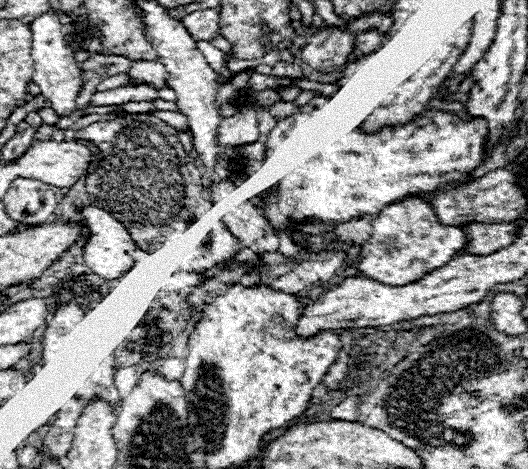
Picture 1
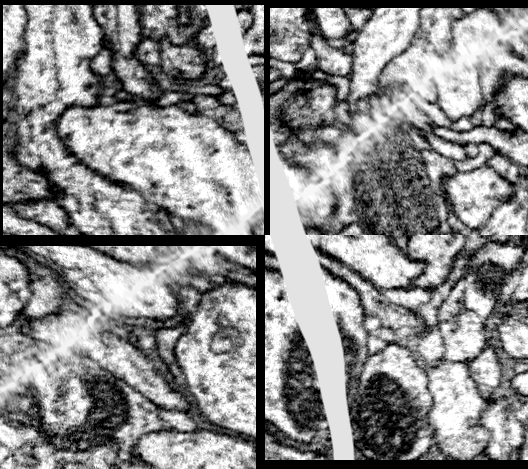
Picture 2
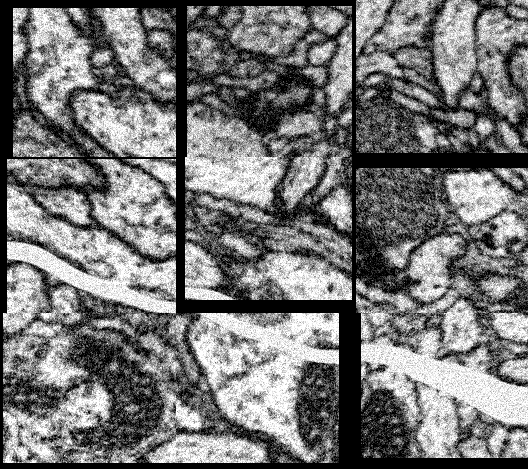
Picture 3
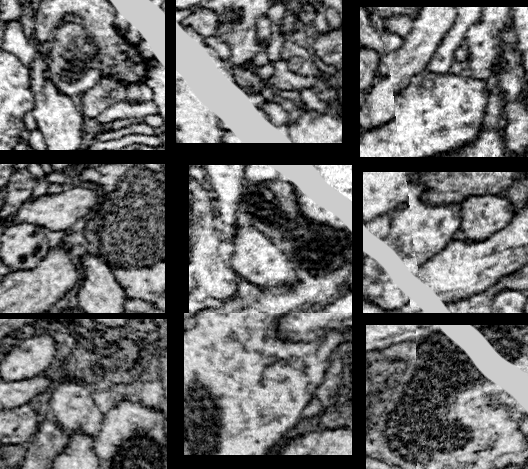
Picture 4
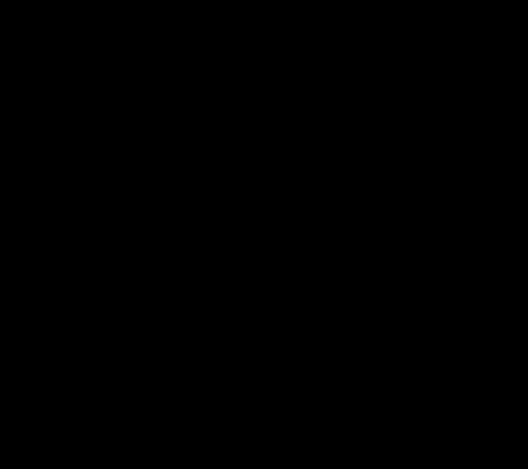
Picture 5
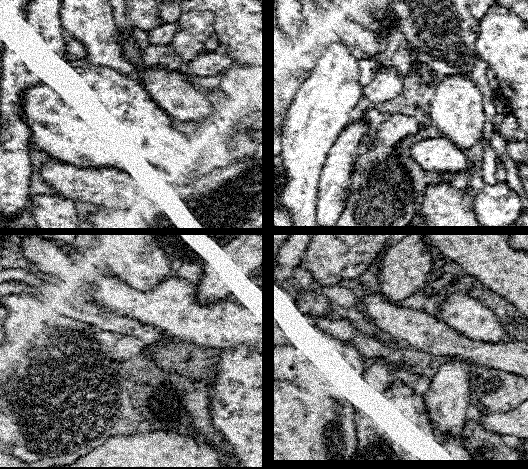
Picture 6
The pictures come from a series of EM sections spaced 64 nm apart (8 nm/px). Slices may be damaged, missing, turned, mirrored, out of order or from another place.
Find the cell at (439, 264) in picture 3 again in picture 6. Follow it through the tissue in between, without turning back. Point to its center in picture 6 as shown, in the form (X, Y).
(405, 265)

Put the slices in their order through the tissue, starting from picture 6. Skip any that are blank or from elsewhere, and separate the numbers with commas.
6, 4, 1, 3, 2

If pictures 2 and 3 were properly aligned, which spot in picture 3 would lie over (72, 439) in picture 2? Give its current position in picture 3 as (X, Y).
(98, 434)

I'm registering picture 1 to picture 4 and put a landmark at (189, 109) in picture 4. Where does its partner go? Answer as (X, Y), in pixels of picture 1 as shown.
(199, 91)

